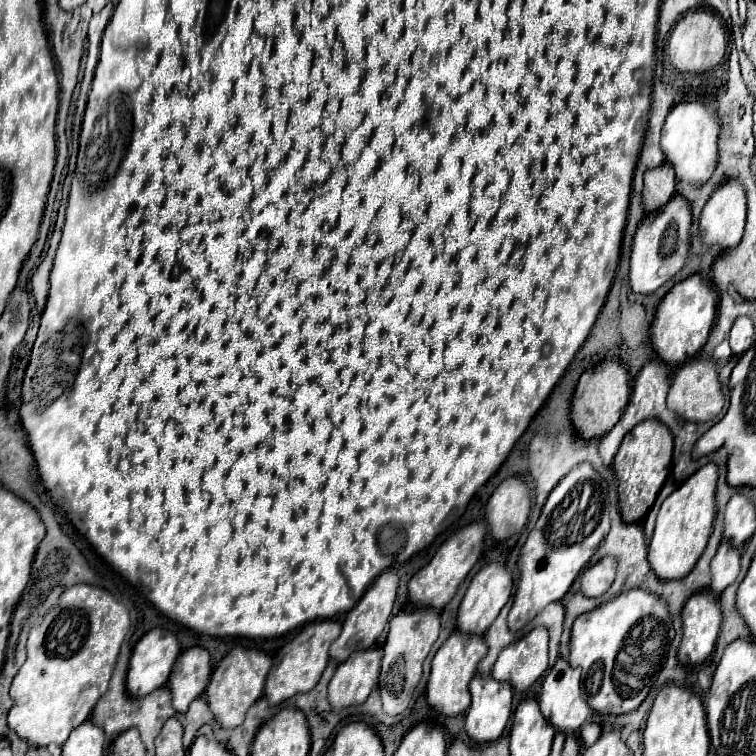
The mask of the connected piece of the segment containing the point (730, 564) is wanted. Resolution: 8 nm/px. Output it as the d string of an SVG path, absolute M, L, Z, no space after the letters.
M722 541L716 557L710 565L712 571L712 585L710 589L720 595L728 585L732 585L740 573L740 549L730 545L728 541Z

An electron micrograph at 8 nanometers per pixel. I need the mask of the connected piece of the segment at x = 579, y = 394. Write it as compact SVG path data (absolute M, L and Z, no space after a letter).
M604 361L604 363L596 365L592 371L586 371L580 377L578 387L574 391L572 413L570 413L574 431L578 433L578 437L600 439L602 435L606 435L622 417L628 397L630 397L630 377L622 363Z

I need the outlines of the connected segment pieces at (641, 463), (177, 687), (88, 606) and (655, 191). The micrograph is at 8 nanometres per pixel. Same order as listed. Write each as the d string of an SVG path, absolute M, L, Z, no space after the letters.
M656 419L638 423L624 437L614 459L614 473L618 479L618 497L620 497L618 507L620 507L620 515L624 523L640 523L642 517L654 505L656 495L660 493L664 481L670 475L672 449L674 449L674 441L672 441L670 429Z
M192 647L178 657L174 667L176 669L172 669L168 679L172 705L178 713L186 713L190 703L204 693L210 681L210 655L202 647Z
M82 583L66 589L60 601L60 611L62 609L80 611L80 615L86 615L86 637L80 637L80 643L74 645L70 657L50 659L44 649L46 629L54 621L54 615L50 613L40 627L30 631L28 659L20 667L10 689L10 697L16 701L16 705L8 713L8 727L36 747L48 747L50 743L64 745L72 729L90 719L96 701L108 689L120 645L130 627L128 609L100 587Z
M670 163L646 171L642 191L644 213L658 211L662 205L666 205L666 201L670 201L670 197L674 197L674 193L676 193L676 175Z

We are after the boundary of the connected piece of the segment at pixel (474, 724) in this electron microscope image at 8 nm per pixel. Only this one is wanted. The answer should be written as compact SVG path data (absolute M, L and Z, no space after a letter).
M474 675L470 681L472 705L466 711L466 733L476 743L496 741L512 713L512 687L494 677Z

